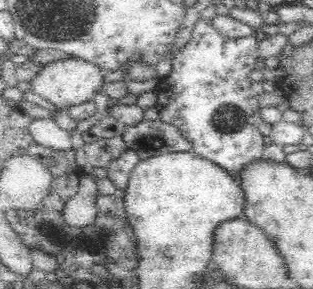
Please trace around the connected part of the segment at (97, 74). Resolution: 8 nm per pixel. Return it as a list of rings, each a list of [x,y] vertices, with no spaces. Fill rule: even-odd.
[[[70,58],[47,64],[41,74],[31,83],[31,89],[50,104],[62,109],[78,106],[84,102],[92,101],[94,96],[101,93],[105,86],[104,71],[90,62]]]

